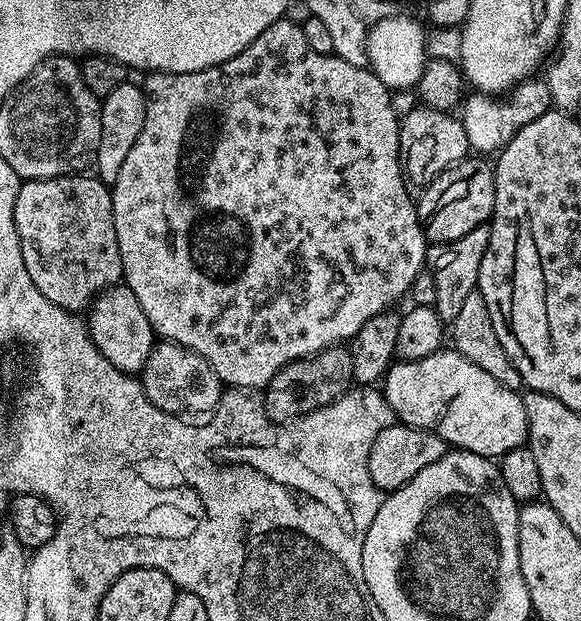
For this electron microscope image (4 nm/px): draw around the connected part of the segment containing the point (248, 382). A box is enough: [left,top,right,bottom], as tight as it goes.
[111,18,429,390]

